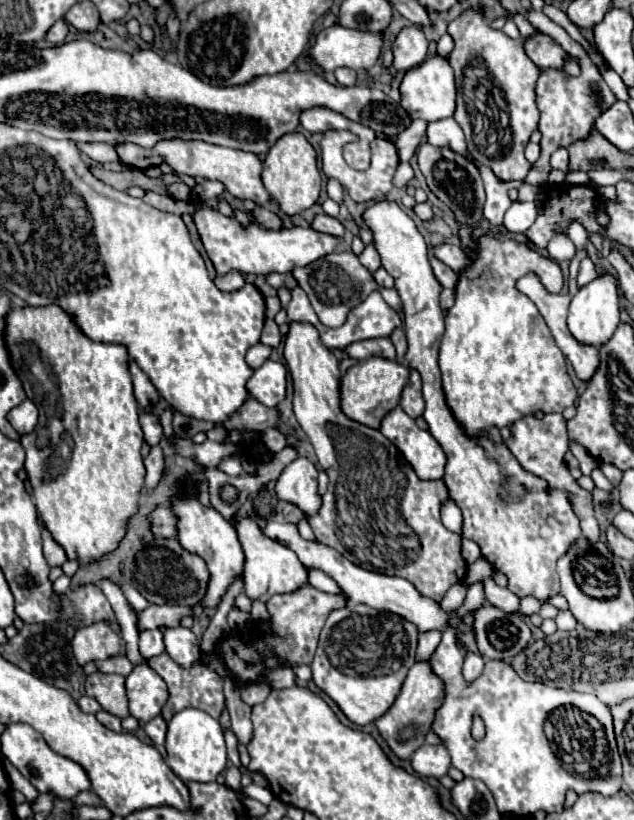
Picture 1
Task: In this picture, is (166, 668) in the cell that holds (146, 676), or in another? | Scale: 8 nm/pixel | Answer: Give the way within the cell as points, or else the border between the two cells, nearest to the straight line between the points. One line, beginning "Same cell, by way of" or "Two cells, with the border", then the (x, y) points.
Two cells, with the border (145, 662), (164, 679), (169, 691), (169, 697), (166, 704), (162, 707), (161, 716)

